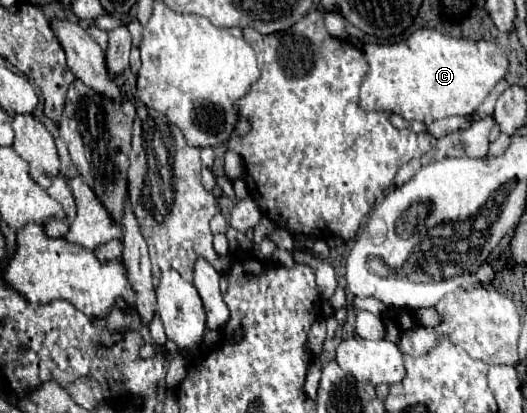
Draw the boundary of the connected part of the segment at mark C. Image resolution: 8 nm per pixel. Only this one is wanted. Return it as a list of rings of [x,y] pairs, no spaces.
[[[419,29],[407,41],[397,45],[363,45],[363,53],[369,61],[369,71],[361,85],[359,105],[367,111],[391,111],[407,121],[423,123],[431,123],[453,115],[471,115],[491,93],[491,89],[505,77],[509,65],[505,53],[493,41],[451,37],[435,29]]]

